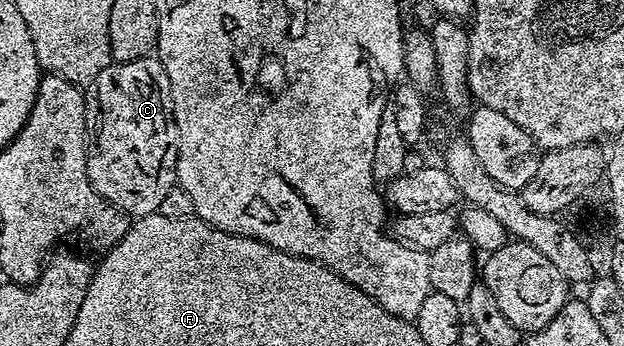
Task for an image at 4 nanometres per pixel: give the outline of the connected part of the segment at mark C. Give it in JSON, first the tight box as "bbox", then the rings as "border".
{"bbox":[88,55,180,219],"border":[[[152,55],[133,61],[117,61],[99,73],[94,88],[100,126],[94,129],[94,144],[88,155],[88,178],[97,197],[103,197],[133,218],[142,219],[157,212],[162,199],[178,185],[176,164],[180,154],[180,132],[172,110],[172,88],[166,67]]]}

